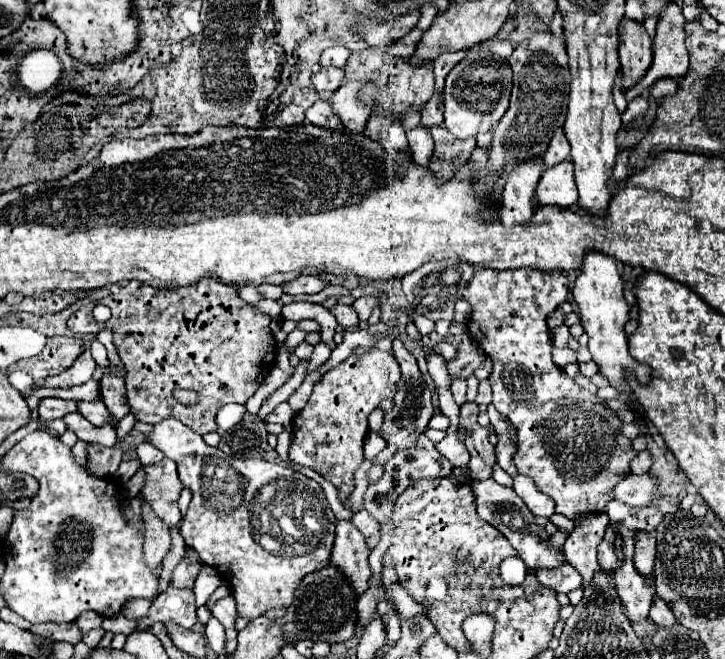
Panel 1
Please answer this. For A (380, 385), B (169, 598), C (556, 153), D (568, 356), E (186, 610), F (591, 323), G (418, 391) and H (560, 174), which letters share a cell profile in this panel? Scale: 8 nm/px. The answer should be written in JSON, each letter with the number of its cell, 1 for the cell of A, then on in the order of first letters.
{"A":1,"B":2,"C":3,"D":4,"E":2,"F":5,"G":6,"H":7}

